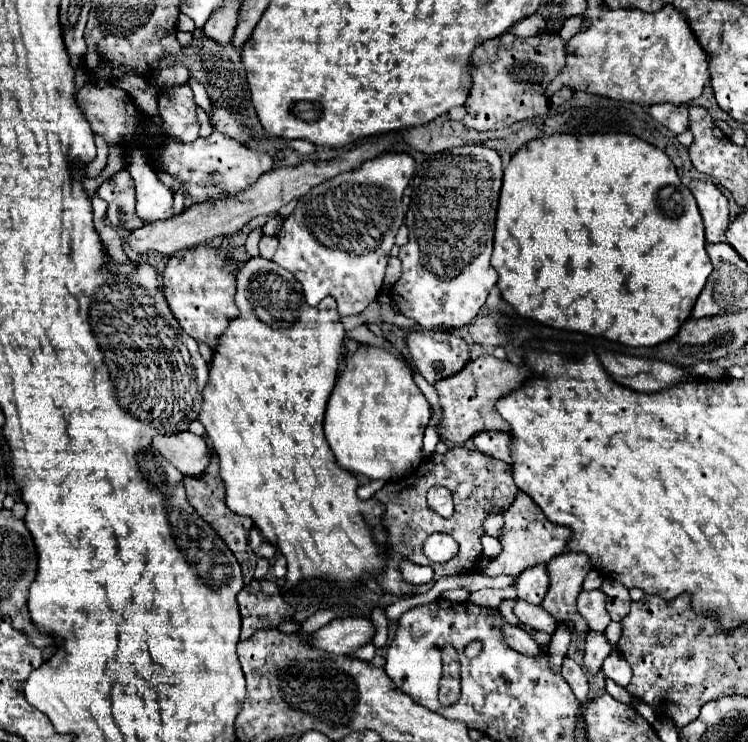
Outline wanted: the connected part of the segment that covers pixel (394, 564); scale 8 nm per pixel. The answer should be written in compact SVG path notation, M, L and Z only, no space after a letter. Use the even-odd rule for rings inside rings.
M462 445L450 447L444 455L428 457L422 465L418 465L418 469L414 469L414 473L410 473L410 477L402 477L402 481L384 485L384 489L378 491L376 495L394 497L394 503L386 505L386 517L384 517L384 523L386 523L386 529L388 529L388 535L390 535L390 541L394 543L394 547L388 553L390 559L388 559L386 571L376 577L378 585L386 593L400 595L400 591L402 591L408 595L416 595L416 593L428 593L432 589L432 585L436 583L436 579L440 579L444 575L472 573L476 569L478 557L482 555L480 535L484 533L484 529L482 529L484 517L488 513L504 513L504 509L508 509L512 505L516 493L518 493L518 487L512 481L508 463L498 461L494 457L486 457L478 451L472 451ZM432 485L444 485L446 489L450 489L450 493L454 497L454 515L452 517L448 517L448 519L442 519L438 515L432 517L432 509L428 509L428 505L426 505L426 491ZM436 531L448 533L460 543L458 555L446 563L434 563L434 561L426 559L426 555L422 553L424 541ZM404 557L416 565L430 565L434 569L434 581L428 585L420 585L420 587L406 583L400 575L400 561Z

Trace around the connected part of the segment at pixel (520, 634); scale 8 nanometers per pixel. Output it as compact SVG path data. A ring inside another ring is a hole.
M504 625L504 639L510 647L514 647L518 653L526 653L526 655L534 655L540 653L542 647L532 639L530 633L526 633L522 627L512 627L512 625Z

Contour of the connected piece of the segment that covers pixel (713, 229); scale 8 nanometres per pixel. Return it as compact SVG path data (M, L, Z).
M700 179L690 181L688 187L698 201L698 209L704 219L706 241L708 243L722 241L730 225L730 219L728 219L728 201L722 195L720 187L712 181L700 181Z

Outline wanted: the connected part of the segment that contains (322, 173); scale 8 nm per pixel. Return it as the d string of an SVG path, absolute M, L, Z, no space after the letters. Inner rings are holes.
M384 137L378 139L374 143L364 143L352 151L342 153L338 159L334 161L306 161L298 167L280 167L280 169L272 169L268 173L264 173L256 183L252 183L248 189L238 191L234 197L228 199L214 199L214 201L206 201L202 205L192 205L190 209L186 209L184 213L180 213L178 217L172 217L168 221L154 221L154 223L146 223L144 227L128 233L128 245L138 253L148 253L151 250L158 251L166 257L174 255L178 249L184 249L184 245L200 245L200 243L210 243L216 237L226 237L226 235L234 235L238 233L250 219L258 217L258 215L276 215L278 209L284 203L290 203L292 199L300 199L302 195L306 195L312 187L316 187L318 183L336 177L338 173L344 171L354 171L356 167L360 167L364 161L380 155L384 149L388 149L392 145L392 137Z

